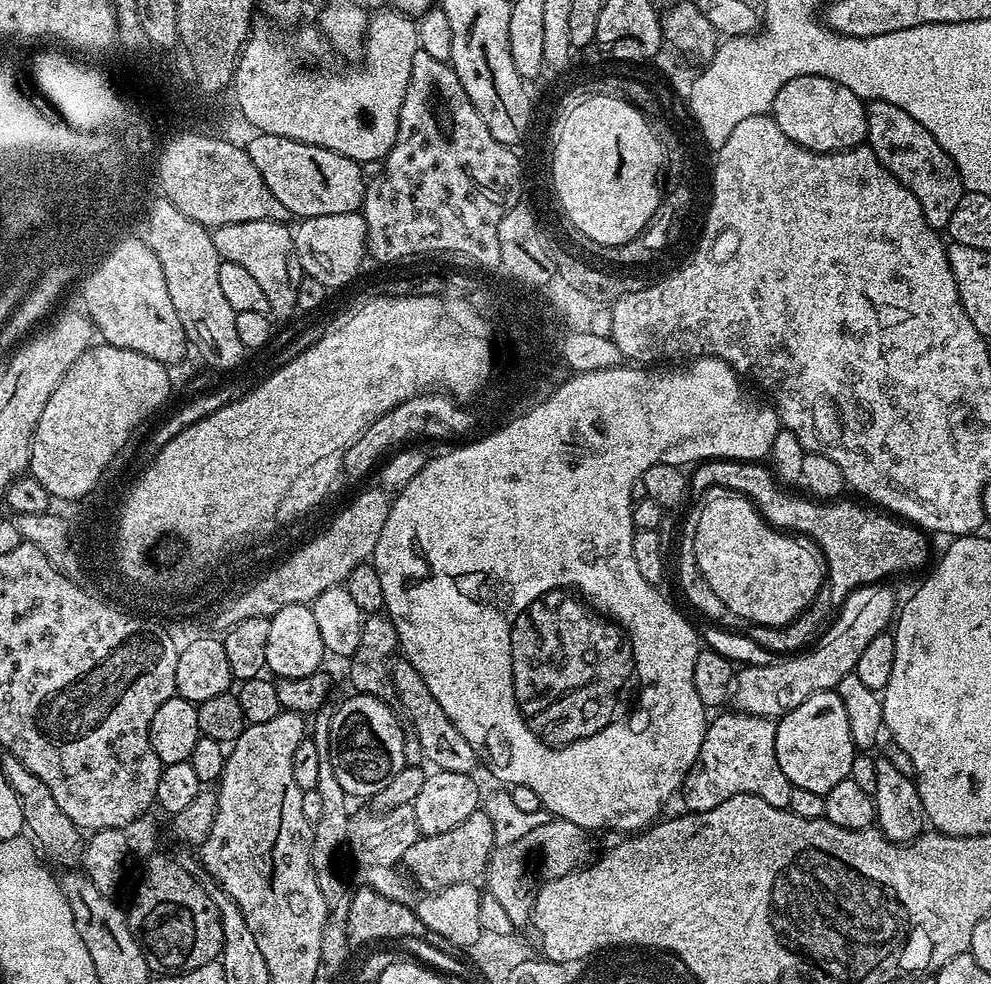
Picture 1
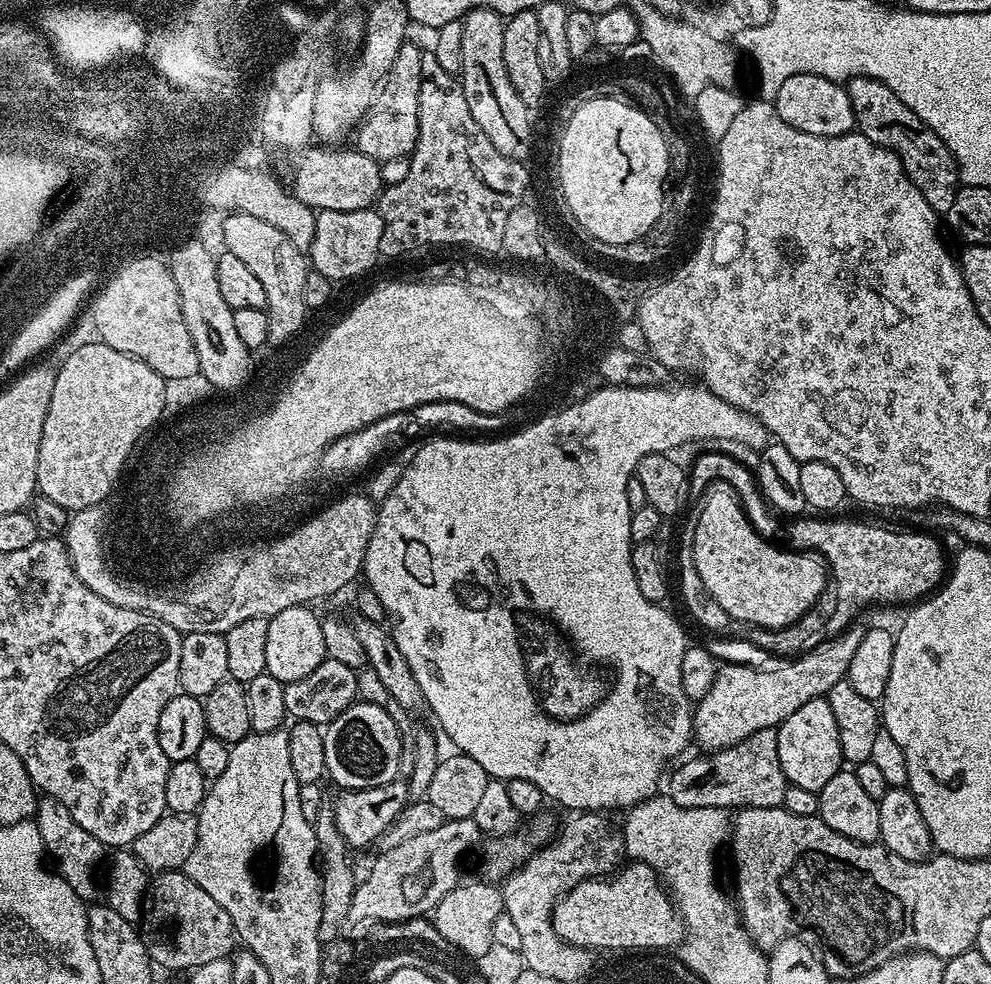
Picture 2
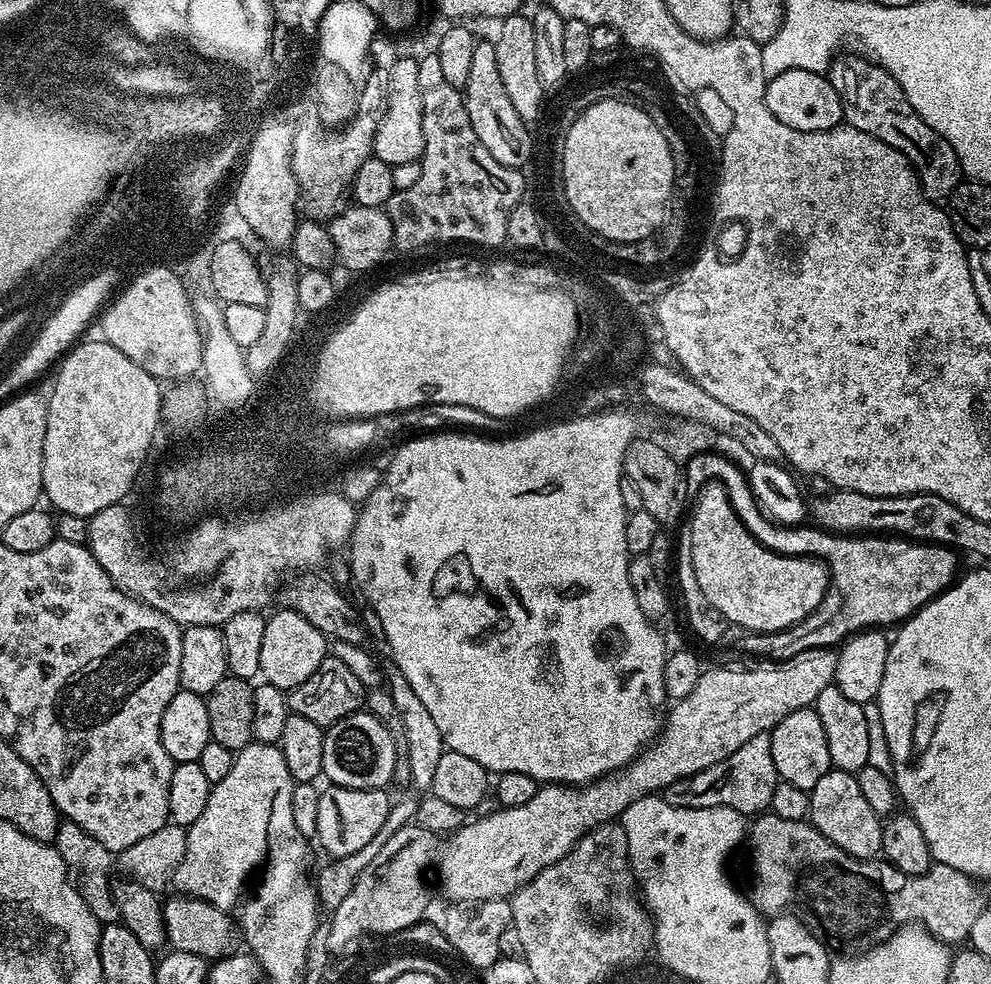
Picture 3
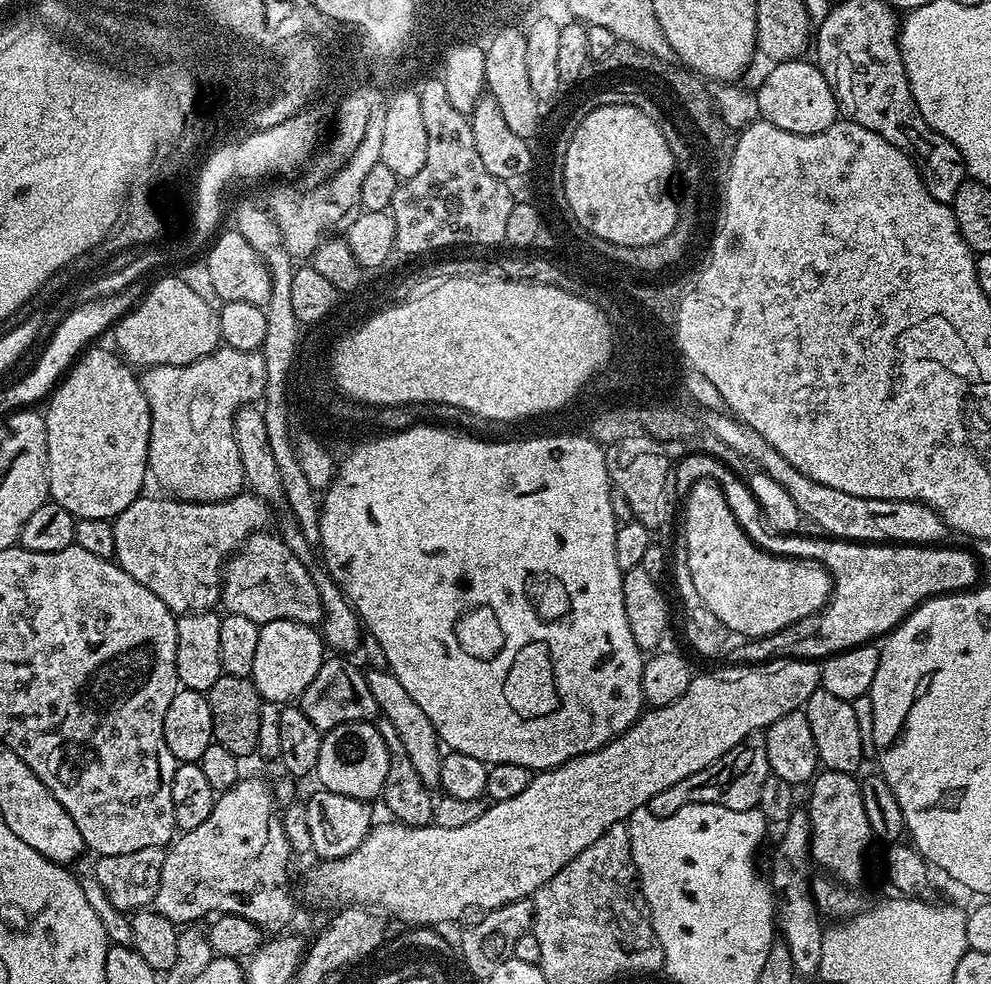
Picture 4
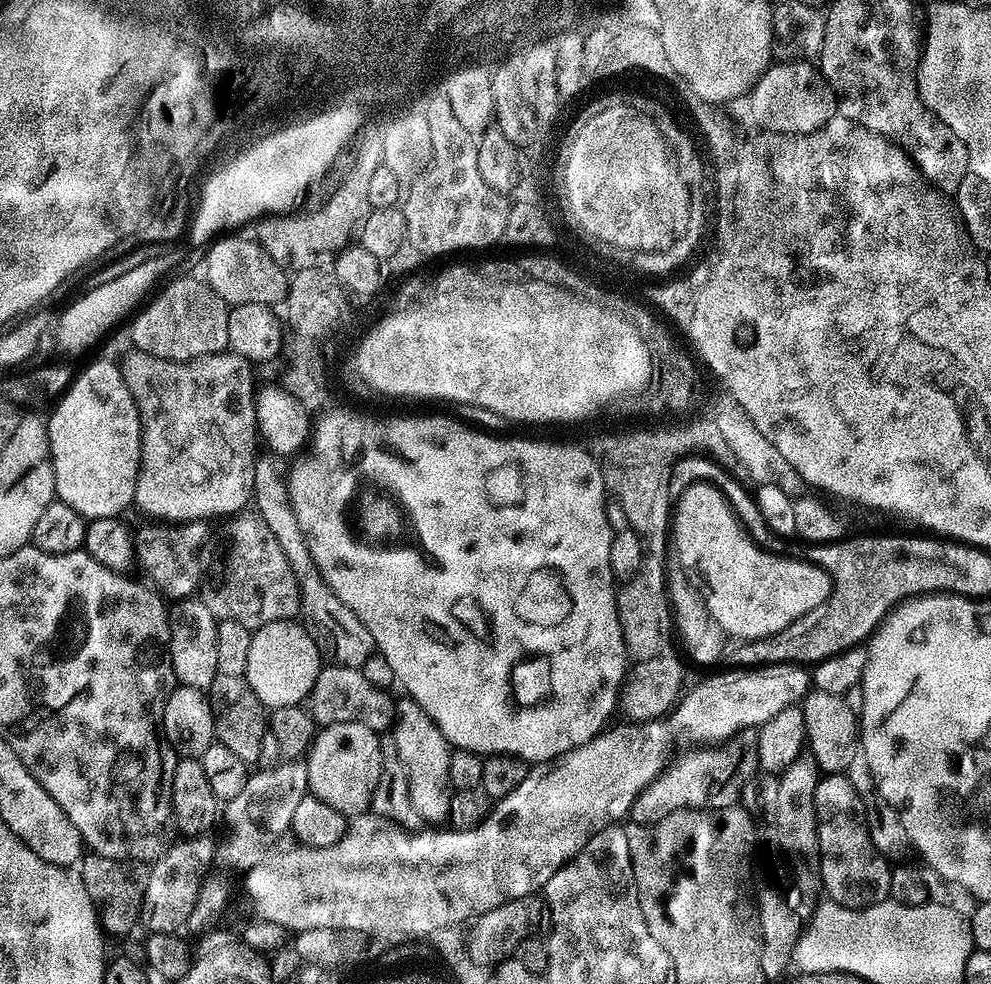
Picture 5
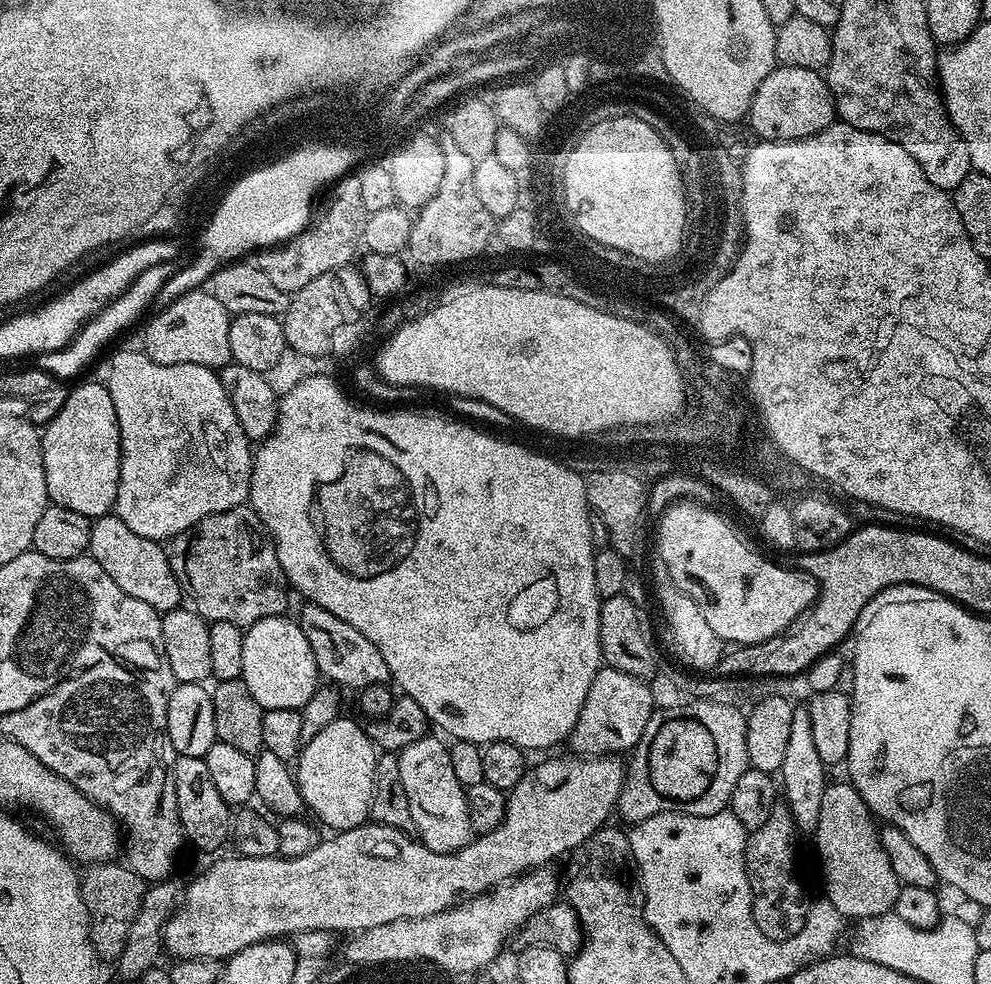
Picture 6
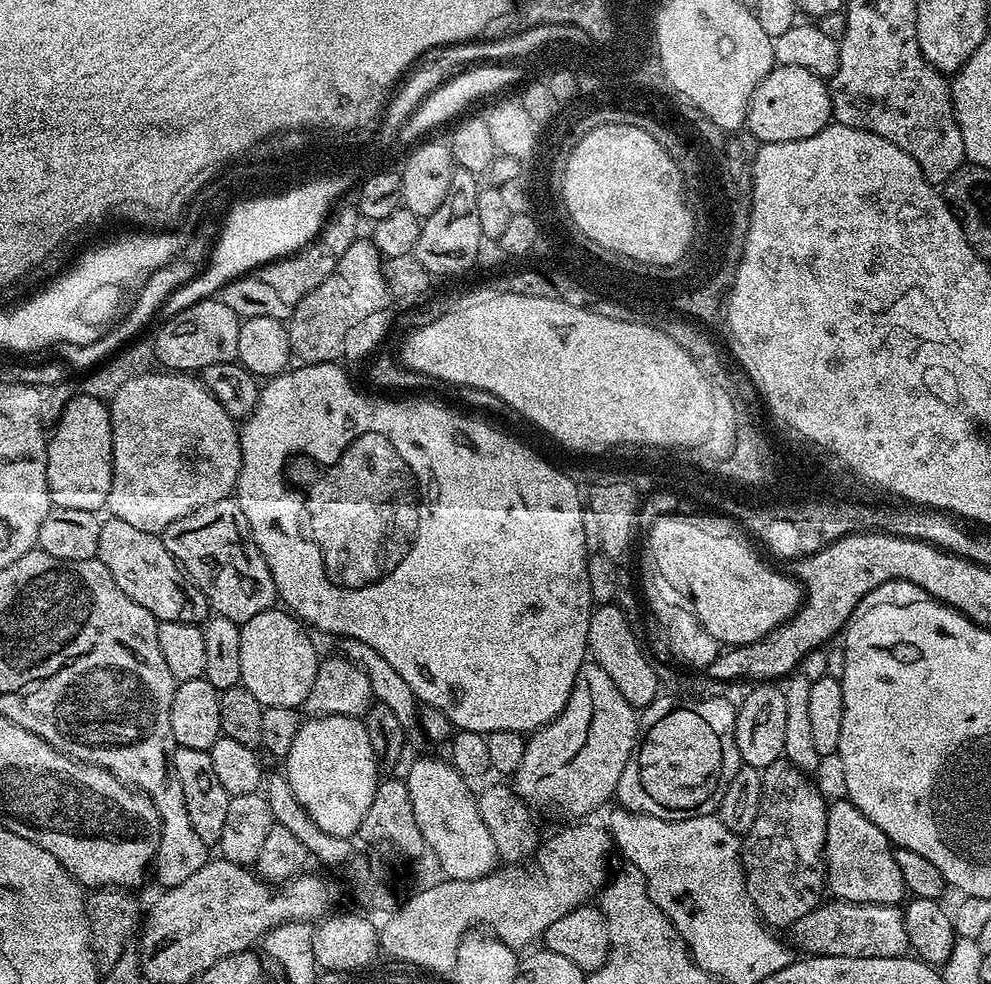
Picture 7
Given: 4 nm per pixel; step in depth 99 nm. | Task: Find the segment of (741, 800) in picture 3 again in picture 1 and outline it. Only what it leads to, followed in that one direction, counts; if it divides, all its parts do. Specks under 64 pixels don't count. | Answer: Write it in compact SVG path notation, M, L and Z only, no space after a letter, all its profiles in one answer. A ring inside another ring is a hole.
M739 710L721 711L707 721L704 729L704 741L702 750L694 762L692 769L688 771L688 777L682 785L682 797L684 796L684 808L690 812L705 812L714 810L714 806L722 806L726 798L734 798L738 794L754 794L775 808L787 808L792 793L792 783L782 774L782 766L778 766L778 754L774 750L774 738L776 737L776 720L766 716L751 716Z

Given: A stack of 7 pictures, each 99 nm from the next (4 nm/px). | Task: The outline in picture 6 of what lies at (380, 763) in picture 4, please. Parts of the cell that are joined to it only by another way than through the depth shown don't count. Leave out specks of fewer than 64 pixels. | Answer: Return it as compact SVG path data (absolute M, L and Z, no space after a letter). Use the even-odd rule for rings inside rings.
M345 718L330 722L326 730L318 730L318 734L314 734L314 738L301 747L294 764L296 784L305 809L309 813L312 811L311 815L325 829L328 827L345 832L369 819L372 791L376 788L377 755L378 749L368 736L365 725Z

